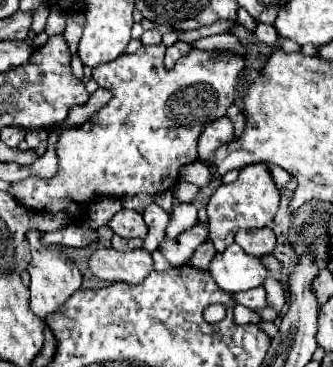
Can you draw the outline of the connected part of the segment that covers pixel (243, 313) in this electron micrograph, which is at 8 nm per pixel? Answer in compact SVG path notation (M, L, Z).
M237 304L234 308L234 319L237 324L258 323L261 318L250 309Z

